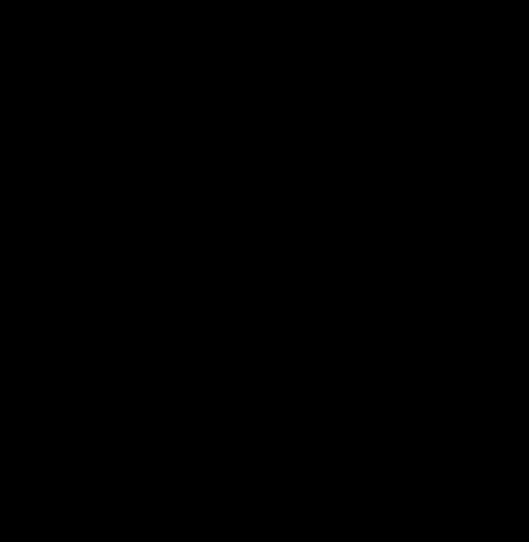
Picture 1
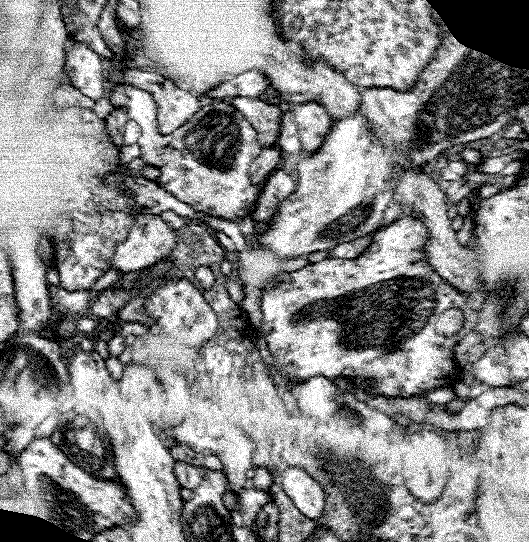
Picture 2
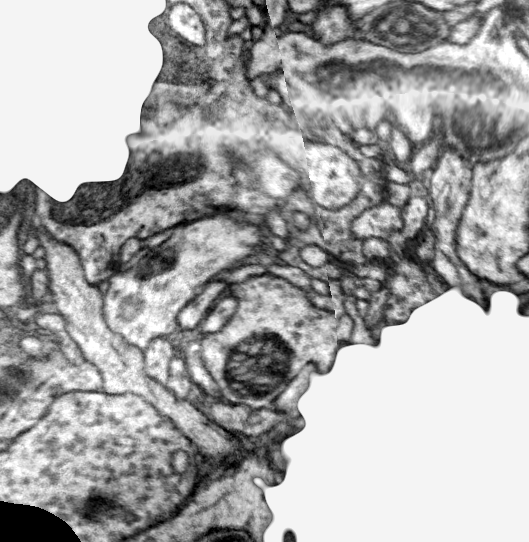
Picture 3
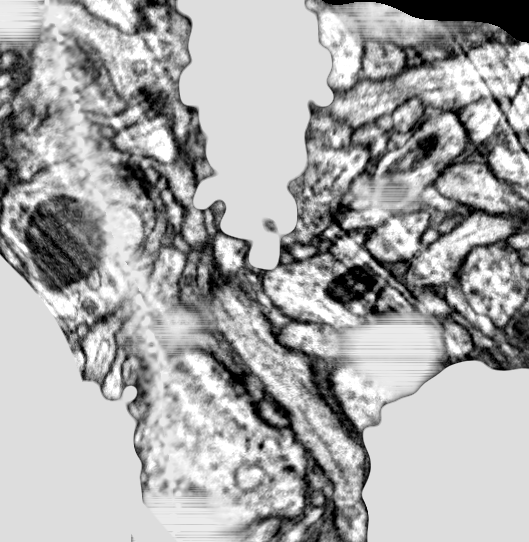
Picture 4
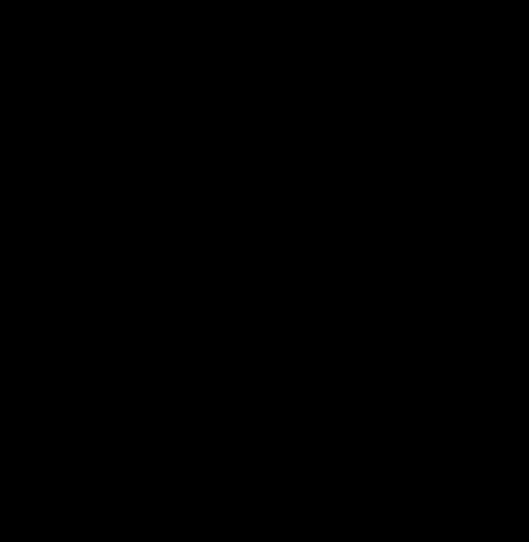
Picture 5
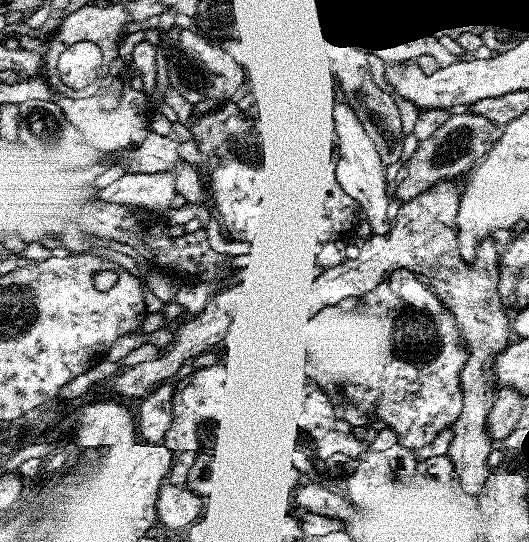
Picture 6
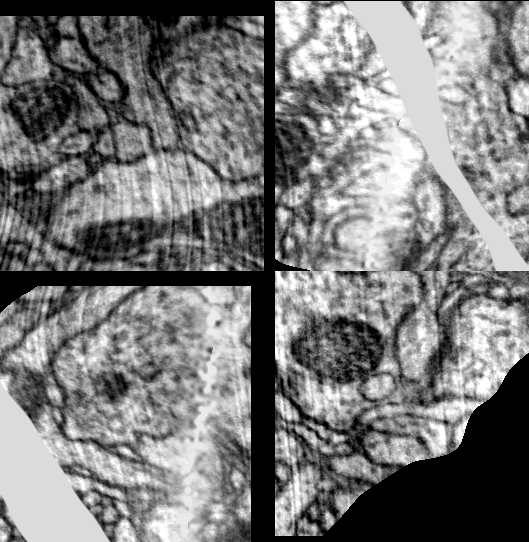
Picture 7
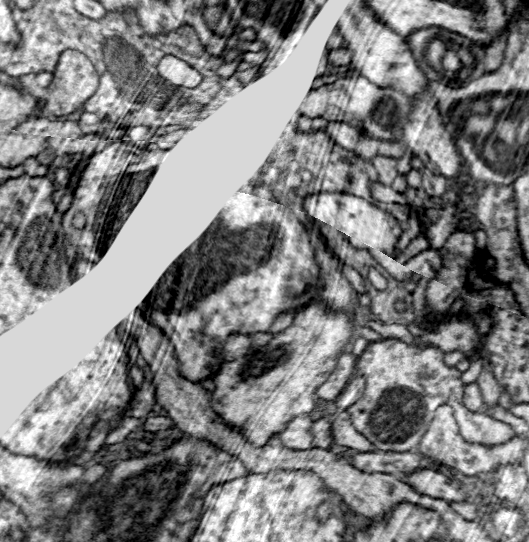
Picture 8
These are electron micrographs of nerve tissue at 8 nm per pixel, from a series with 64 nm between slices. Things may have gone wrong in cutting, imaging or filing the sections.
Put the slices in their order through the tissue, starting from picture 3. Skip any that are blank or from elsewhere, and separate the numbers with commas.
3, 8, 2, 7, 6, 4

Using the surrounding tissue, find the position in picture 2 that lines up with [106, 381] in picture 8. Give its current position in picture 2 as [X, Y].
[501, 213]

